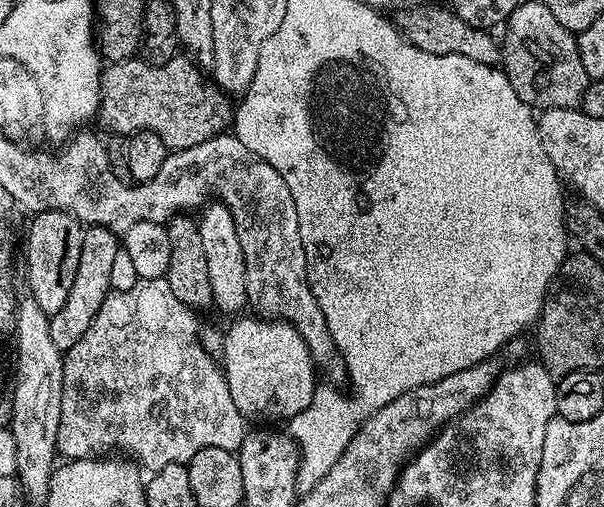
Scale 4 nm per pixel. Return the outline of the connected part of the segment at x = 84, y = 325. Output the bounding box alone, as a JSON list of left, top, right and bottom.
[48,225,121,351]

